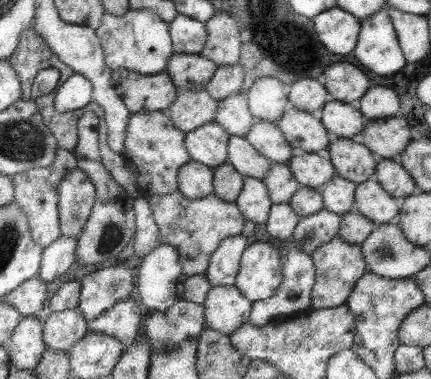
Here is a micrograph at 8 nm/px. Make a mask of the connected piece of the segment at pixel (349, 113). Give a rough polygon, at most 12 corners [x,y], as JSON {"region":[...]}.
{"region":[[333,100],[322,106],[327,132],[357,139],[366,120],[359,109]]}

